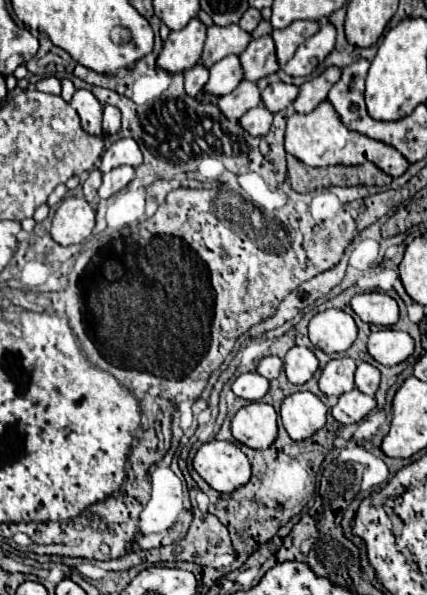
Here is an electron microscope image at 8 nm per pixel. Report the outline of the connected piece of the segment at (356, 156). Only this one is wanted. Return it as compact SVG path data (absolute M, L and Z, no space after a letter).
M322 102L310 114L292 114L288 118L284 146L288 154L298 158L306 166L336 166L336 164L358 166L368 160L392 178L404 174L406 168L410 166L408 160L400 152L392 150L392 146L384 146L384 142L376 142L372 138L364 138L362 134L348 130L340 122L340 118L336 118L336 110L332 110L330 102Z

